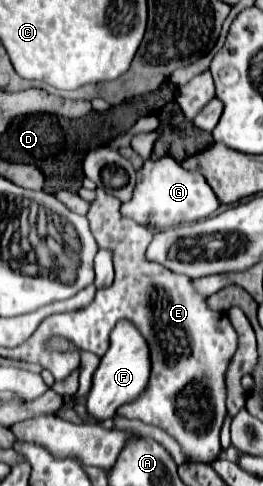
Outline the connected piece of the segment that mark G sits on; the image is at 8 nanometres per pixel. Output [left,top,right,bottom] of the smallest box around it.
[122,156,218,230]

